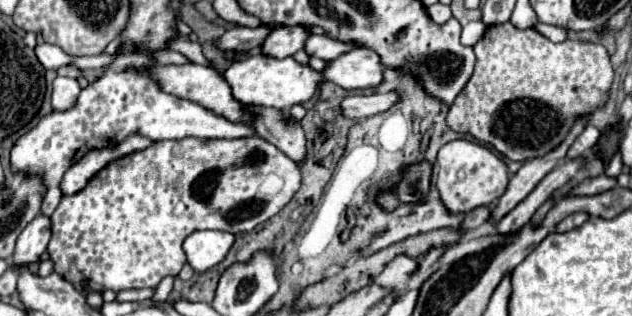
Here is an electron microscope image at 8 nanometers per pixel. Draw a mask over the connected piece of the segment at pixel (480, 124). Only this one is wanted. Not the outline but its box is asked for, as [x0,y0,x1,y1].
[447,22,613,162]

